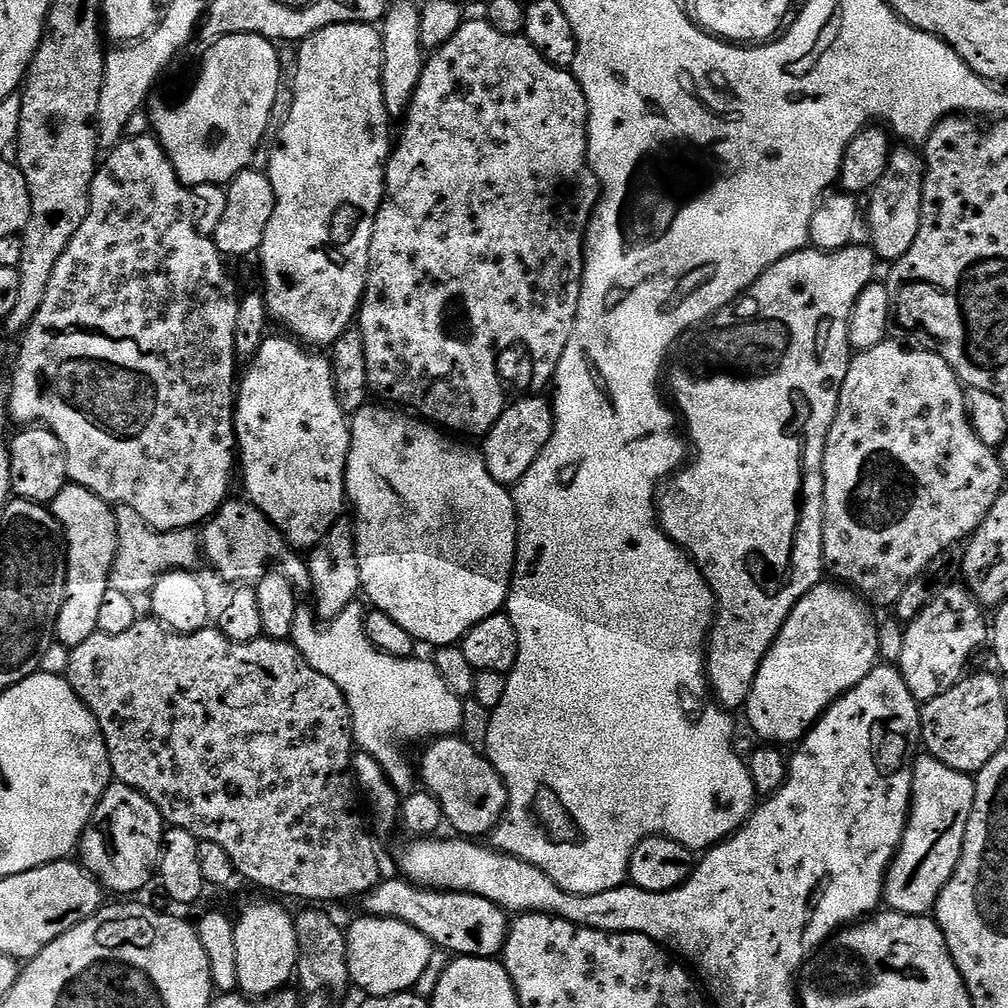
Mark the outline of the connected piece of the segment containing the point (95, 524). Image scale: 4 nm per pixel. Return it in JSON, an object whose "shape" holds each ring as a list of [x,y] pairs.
{"shape":[[[71,482],[64,487],[62,494],[58,494],[58,498],[52,500],[50,507],[64,529],[68,562],[66,590],[62,610],[58,614],[55,639],[71,650],[82,646],[82,642],[86,642],[86,638],[90,638],[98,626],[102,597],[110,586],[118,546],[116,514],[108,501],[98,498],[98,494],[86,490],[81,484]]]}

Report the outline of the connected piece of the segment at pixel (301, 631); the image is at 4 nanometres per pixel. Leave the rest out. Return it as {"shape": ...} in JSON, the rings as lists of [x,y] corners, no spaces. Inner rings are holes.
{"shape":[[[304,602],[297,603],[291,643],[296,645],[297,650],[306,658],[306,662],[311,668],[318,670],[318,674],[330,678],[330,682],[334,682],[334,686],[338,686],[338,690],[342,690],[352,715],[352,738],[355,747],[359,751],[373,756],[382,766],[392,787],[401,797],[406,797],[417,791],[418,780],[413,765],[411,768],[407,758],[404,757],[404,744],[457,735],[464,722],[465,703],[450,690],[450,686],[446,684],[431,659],[409,658],[403,660],[386,654],[372,645],[366,638],[366,626],[364,625],[366,608],[363,603],[361,604],[354,602],[350,606],[346,606],[346,610],[342,610],[342,614],[338,614],[338,618],[323,624],[309,605],[307,608]]]}

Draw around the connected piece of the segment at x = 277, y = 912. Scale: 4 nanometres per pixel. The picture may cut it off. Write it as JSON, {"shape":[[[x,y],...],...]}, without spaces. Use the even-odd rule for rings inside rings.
{"shape":[[[264,900],[261,904],[252,904],[234,923],[234,951],[238,961],[238,989],[249,998],[267,998],[289,987],[288,979],[296,976],[296,955],[298,954],[298,938],[296,937],[296,921],[293,913],[286,912],[280,905]]]}

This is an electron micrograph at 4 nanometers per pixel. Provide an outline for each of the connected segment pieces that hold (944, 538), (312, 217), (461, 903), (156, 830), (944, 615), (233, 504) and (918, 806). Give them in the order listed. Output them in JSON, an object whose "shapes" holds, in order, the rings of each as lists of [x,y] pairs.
{"shapes":[[[[889,338],[884,343],[865,352],[855,353],[849,359],[848,373],[842,382],[842,394],[834,422],[828,431],[828,441],[824,447],[824,567],[833,572],[839,583],[855,590],[869,605],[877,609],[891,609],[902,598],[902,590],[918,578],[947,548],[955,548],[967,541],[972,533],[977,532],[984,519],[990,514],[994,502],[1005,491],[1006,475],[1000,464],[997,449],[986,446],[972,425],[968,416],[968,397],[965,385],[950,370],[947,362],[937,352],[927,351],[919,346],[903,348]]],[[[339,24],[338,26],[326,26],[326,30],[318,30],[318,34],[310,34],[310,38],[299,41],[299,52],[297,54],[297,62],[294,69],[294,75],[296,77],[290,81],[290,87],[293,90],[293,106],[290,109],[290,116],[287,118],[285,124],[279,128],[275,133],[276,144],[271,145],[272,153],[270,154],[270,164],[267,170],[270,182],[274,186],[274,214],[270,218],[270,226],[266,226],[266,238],[262,238],[262,246],[258,253],[258,259],[260,259],[260,268],[264,271],[264,285],[262,285],[262,291],[264,294],[264,301],[268,307],[268,315],[273,321],[276,320],[281,324],[281,329],[287,330],[295,339],[303,342],[305,345],[311,346],[316,350],[327,349],[338,338],[342,338],[342,334],[347,328],[353,327],[354,321],[358,316],[358,309],[360,307],[360,301],[364,298],[364,287],[368,281],[368,259],[370,258],[370,238],[374,234],[374,222],[376,221],[376,215],[380,209],[381,202],[385,198],[384,190],[384,166],[390,155],[390,140],[388,144],[388,123],[390,123],[390,117],[386,106],[384,105],[384,99],[382,98],[382,54],[384,53],[384,38],[383,35],[373,25],[370,24]]],[[[385,879],[377,884],[374,891],[363,897],[363,911],[382,920],[397,920],[412,926],[437,949],[444,949],[453,957],[469,956],[491,960],[503,953],[510,927],[509,917],[503,908],[469,892],[427,890],[415,886],[407,879],[399,879]]],[[[119,782],[108,785],[106,794],[100,800],[100,805],[94,810],[92,821],[86,826],[84,836],[78,849],[79,859],[83,867],[88,869],[100,887],[109,893],[117,892],[117,897],[128,898],[131,892],[140,892],[147,886],[158,872],[160,862],[160,843],[164,841],[166,825],[162,814],[138,790]]],[[[956,587],[939,589],[926,610],[922,610],[922,614],[918,614],[918,618],[905,627],[902,658],[898,667],[917,702],[938,698],[963,680],[966,675],[964,667],[989,639],[990,624],[986,616],[984,620],[985,609],[967,587]]],[[[229,499],[203,525],[199,533],[203,559],[232,586],[248,586],[258,582],[269,571],[271,560],[280,560],[279,571],[286,574],[293,588],[308,590],[312,587],[310,570],[305,557],[290,550],[290,545],[278,529],[247,499]]],[[[927,754],[917,755],[912,773],[912,808],[900,849],[884,880],[883,903],[893,912],[927,916],[935,909],[942,890],[960,865],[966,826],[974,810],[976,782],[969,773],[954,770]]]]}

